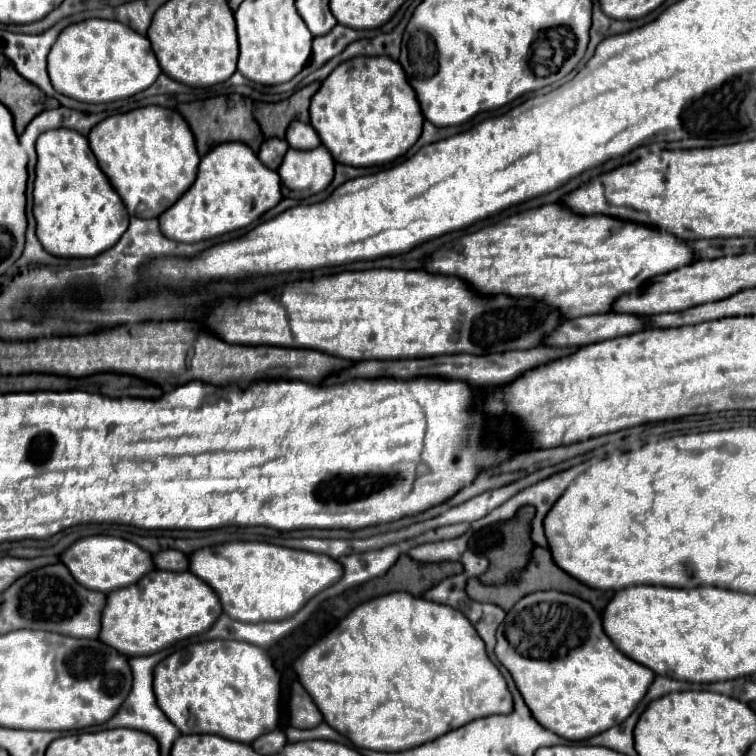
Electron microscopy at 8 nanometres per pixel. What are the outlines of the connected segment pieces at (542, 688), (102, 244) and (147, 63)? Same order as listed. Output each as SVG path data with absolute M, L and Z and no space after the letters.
M552 590L524 596L508 610L508 618L500 624L496 636L496 656L510 670L536 720L546 730L554 730L568 740L584 740L622 724L644 698L656 676L650 668L634 662L616 648L602 628L602 614L590 602L564 592Z
M50 130L36 140L38 164L34 178L34 206L32 214L36 218L36 236L46 252L62 258L94 258L104 250L112 248L128 228L128 212L110 186L106 174L98 168L98 162L88 146L88 138L72 130Z
M90 18L78 24L72 24L64 28L52 46L48 54L48 76L52 86L74 100L88 102L88 104L102 104L102 102L114 102L122 98L130 98L154 84L154 80L160 74L160 64L150 48L150 40L138 32L134 32L130 26L116 22L116 20L100 20Z

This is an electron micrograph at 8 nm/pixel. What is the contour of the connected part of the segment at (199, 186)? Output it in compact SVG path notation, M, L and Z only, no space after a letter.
M226 142L216 148L212 148L200 162L198 176L194 184L176 200L174 206L170 206L166 212L160 214L160 230L166 238L176 242L200 242L214 236L222 236L232 230L240 230L250 226L254 220L258 220L266 210L274 208L282 200L280 192L280 176L274 170L268 170L248 146L242 142Z

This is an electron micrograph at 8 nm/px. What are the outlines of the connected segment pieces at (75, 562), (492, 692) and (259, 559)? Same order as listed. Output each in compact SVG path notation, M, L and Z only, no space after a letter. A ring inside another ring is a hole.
M88 536L88 538L74 542L70 548L64 550L62 564L68 566L68 570L72 570L72 576L84 588L98 590L104 594L132 586L140 578L156 570L150 552L146 552L144 548L140 548L138 544L130 540L116 538L116 536Z
M408 592L384 594L384 596L372 598L360 606L356 606L344 620L340 620L340 624L330 634L326 634L322 640L318 640L312 648L308 648L296 660L294 670L300 678L300 682L306 686L308 694L312 694L312 698L316 698L316 702L320 702L320 708L324 710L324 720L334 730L344 734L354 746L368 748L368 750L400 752L400 750L430 742L430 740L434 740L446 732L452 732L452 730L456 730L456 728L460 728L460 726L464 726L476 718L484 718L484 716L492 716L492 714L510 714L514 710L514 702L512 702L512 694L508 690L508 684L506 684L504 676L500 674L500 670L496 668L496 664L488 658L486 644L478 636L476 628L468 622L468 618L464 614L460 614L460 610L454 610L452 606L430 602L426 598L418 598L418 596L412 596Z
M226 542L196 550L190 558L190 572L216 590L222 600L224 614L242 622L292 618L288 614L300 612L304 602L334 586L344 574L342 564L326 554L284 548L268 542Z

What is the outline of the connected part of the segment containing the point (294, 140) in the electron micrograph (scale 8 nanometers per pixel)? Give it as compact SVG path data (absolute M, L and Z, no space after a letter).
M294 120L294 122L288 126L286 142L288 142L288 146L294 148L294 150L312 150L312 148L320 146L320 138L318 138L318 134L314 132L314 128L312 128L310 124L300 122L300 120Z

